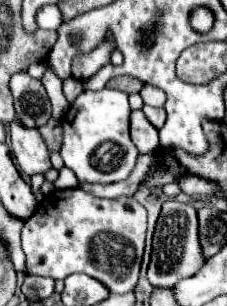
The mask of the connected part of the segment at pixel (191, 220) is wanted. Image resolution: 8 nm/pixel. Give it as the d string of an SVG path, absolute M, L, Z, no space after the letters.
M167 199L163 203L161 215L155 225L153 253L151 253L149 273L147 273L149 283L153 287L173 287L183 277L193 277L203 263L205 263L205 257L203 257L201 243L199 243L199 219L197 219L195 207L179 203L175 199Z

